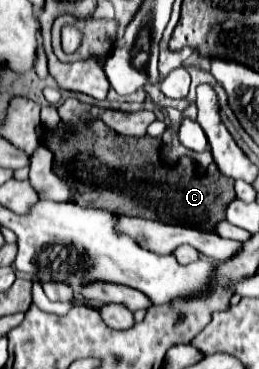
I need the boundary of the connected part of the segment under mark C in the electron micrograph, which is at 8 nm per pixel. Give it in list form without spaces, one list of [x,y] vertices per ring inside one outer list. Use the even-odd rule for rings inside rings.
[[[101,120],[81,124],[77,134],[67,140],[63,138],[63,124],[57,132],[39,128],[39,134],[43,144],[55,156],[53,172],[71,184],[75,190],[75,202],[79,206],[169,224],[195,224],[205,230],[219,220],[225,220],[229,200],[235,200],[233,180],[221,178],[215,164],[209,164],[203,170],[193,158],[181,158],[175,164],[165,162],[161,158],[161,138],[127,138],[105,126]],[[147,160],[157,164],[153,174],[147,174],[143,168]]]

